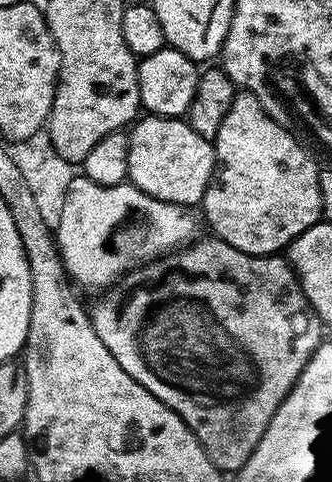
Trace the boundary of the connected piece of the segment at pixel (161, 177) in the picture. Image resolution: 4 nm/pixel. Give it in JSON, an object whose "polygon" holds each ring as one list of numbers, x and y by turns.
{"polygon":[[151,113,138,117,127,133,128,181,147,192,147,196,155,196,155,200,186,208,200,207,216,165,212,141,199,136,184,117,164,118]]}

